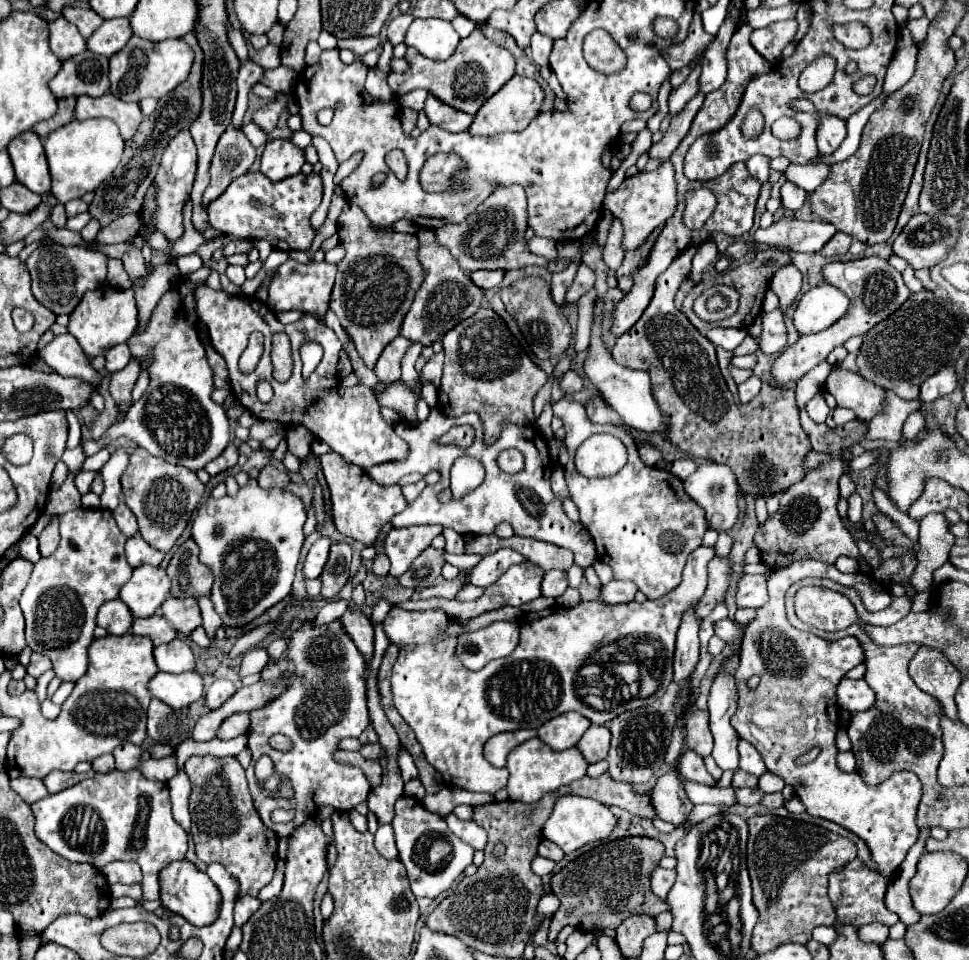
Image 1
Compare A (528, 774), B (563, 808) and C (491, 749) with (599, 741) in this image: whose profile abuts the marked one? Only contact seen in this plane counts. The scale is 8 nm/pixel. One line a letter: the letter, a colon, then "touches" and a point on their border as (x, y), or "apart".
A: touches (582, 754)
B: apart
C: apart

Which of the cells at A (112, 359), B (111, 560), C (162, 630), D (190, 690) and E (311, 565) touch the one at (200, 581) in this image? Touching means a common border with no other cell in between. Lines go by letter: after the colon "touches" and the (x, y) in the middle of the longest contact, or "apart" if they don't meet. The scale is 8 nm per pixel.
A: apart
B: apart
C: apart
D: apart
E: apart

